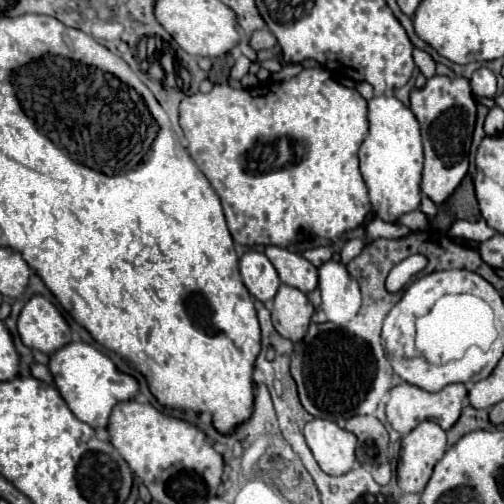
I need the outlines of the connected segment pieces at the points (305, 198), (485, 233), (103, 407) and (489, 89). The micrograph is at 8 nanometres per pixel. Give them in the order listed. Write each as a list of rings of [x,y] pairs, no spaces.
[[[324,67],[304,69],[304,71],[300,71],[296,77],[292,77],[286,83],[274,83],[272,81],[272,85],[264,83],[264,85],[252,87],[252,89],[232,89],[230,85],[220,83],[220,85],[214,85],[210,93],[188,95],[180,103],[180,127],[182,127],[184,137],[188,141],[190,157],[196,161],[196,165],[208,177],[208,181],[212,183],[214,191],[218,193],[218,197],[222,201],[224,215],[226,215],[226,221],[228,221],[228,229],[230,229],[234,241],[238,241],[244,247],[256,247],[256,245],[288,247],[300,235],[304,235],[306,231],[314,233],[314,235],[320,235],[320,237],[326,237],[326,239],[336,239],[344,231],[362,225],[366,213],[370,211],[368,189],[366,189],[364,179],[362,179],[360,169],[358,169],[358,149],[360,149],[360,143],[364,141],[366,131],[368,131],[366,99],[362,99],[362,95],[356,89],[348,89],[348,87],[336,83]]]
[[[484,219],[474,221],[474,223],[470,223],[470,221],[456,221],[456,223],[450,227],[450,231],[448,231],[450,237],[464,237],[464,239],[468,239],[468,241],[486,241],[486,239],[490,239],[494,233],[496,233],[496,231],[494,231]]]
[[[74,341],[50,355],[48,369],[52,373],[54,385],[60,391],[62,399],[70,407],[70,411],[84,421],[86,425],[94,429],[104,429],[110,417],[112,407],[118,401],[128,401],[136,395],[138,391],[138,381],[130,375],[124,375],[116,369],[114,361],[100,353],[96,347],[84,343],[84,341]]]
[[[480,67],[478,71],[472,73],[470,87],[472,87],[472,93],[480,95],[480,97],[492,97],[494,99],[498,93],[496,75],[488,67]]]

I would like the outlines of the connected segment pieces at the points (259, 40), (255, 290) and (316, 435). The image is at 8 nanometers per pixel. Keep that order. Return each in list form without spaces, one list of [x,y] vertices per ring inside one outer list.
[[[260,29],[260,31],[254,31],[252,37],[250,37],[250,47],[254,51],[262,51],[262,49],[272,49],[276,45],[276,39],[274,35],[268,31],[268,29]]]
[[[248,251],[242,255],[240,275],[242,275],[242,283],[246,285],[248,293],[262,303],[274,299],[280,287],[280,277],[276,269],[268,261],[268,257],[258,251]]]
[[[312,419],[304,427],[304,439],[324,473],[344,475],[352,469],[356,461],[354,433],[348,433],[326,419]]]

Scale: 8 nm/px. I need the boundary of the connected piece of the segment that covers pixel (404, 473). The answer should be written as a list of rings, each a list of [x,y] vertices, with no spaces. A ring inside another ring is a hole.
[[[422,421],[408,435],[404,435],[398,463],[400,489],[406,493],[420,493],[444,453],[446,431],[434,421]]]

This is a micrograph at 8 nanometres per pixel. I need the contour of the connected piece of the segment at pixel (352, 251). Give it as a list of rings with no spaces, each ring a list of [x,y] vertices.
[[[350,239],[350,241],[346,241],[344,247],[342,247],[342,251],[340,251],[342,263],[346,265],[350,259],[354,259],[362,251],[362,247],[364,247],[364,241],[362,239]]]

